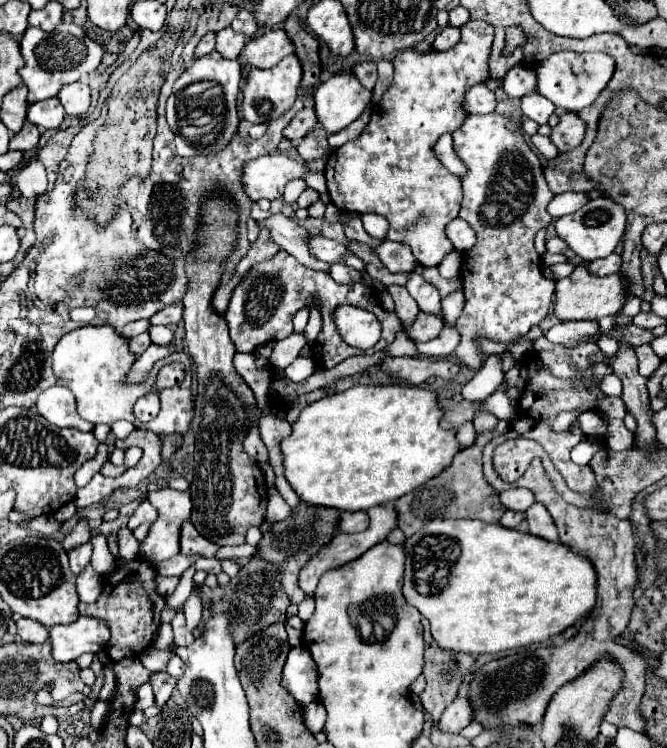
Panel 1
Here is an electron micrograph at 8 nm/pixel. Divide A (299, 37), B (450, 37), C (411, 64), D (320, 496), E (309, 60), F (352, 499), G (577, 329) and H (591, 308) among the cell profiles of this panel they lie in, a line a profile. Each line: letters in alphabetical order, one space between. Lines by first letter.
A E
B
C
D F
G
H

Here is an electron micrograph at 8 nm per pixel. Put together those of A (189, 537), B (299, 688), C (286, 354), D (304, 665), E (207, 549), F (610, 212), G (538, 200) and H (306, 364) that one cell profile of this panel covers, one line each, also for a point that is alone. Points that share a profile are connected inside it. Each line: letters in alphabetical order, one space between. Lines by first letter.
A E
B D
C
F
G
H

